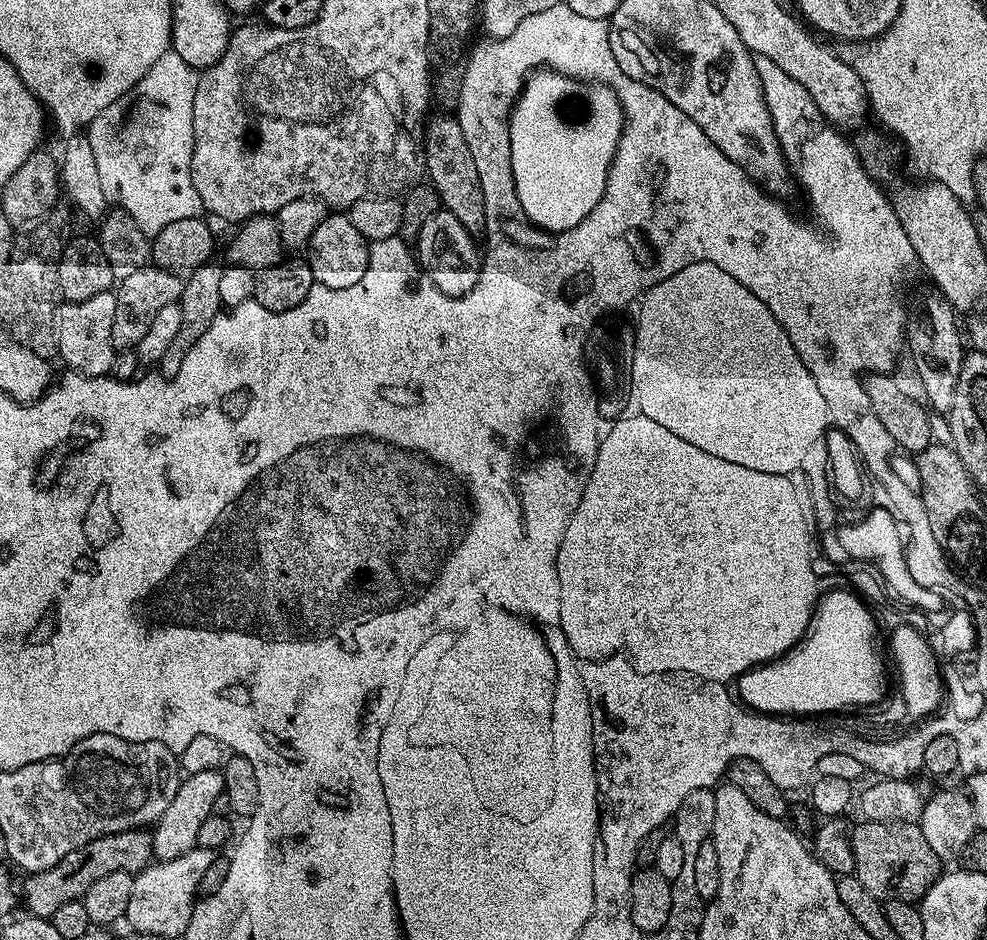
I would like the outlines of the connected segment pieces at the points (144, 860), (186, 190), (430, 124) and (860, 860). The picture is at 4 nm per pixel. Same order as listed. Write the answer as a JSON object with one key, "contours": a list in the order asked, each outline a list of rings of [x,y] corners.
{"contours":[[[[131,828],[125,832],[106,834],[102,838],[94,838],[86,846],[78,850],[70,850],[66,858],[59,860],[54,866],[35,874],[25,875],[22,884],[22,904],[33,916],[51,918],[58,906],[66,906],[68,900],[79,900],[98,882],[98,878],[106,874],[119,872],[140,872],[153,863],[152,834],[142,828]]],[[[166,51],[130,91],[106,106],[86,129],[97,160],[102,194],[109,205],[130,214],[138,230],[150,238],[159,234],[170,222],[194,219],[202,212],[198,190],[194,190],[190,174],[190,162],[194,154],[194,90],[198,90],[199,81],[200,72],[197,69],[189,66],[177,52]]],[[[455,115],[434,116],[427,121],[422,132],[427,183],[439,194],[443,211],[454,214],[454,218],[462,222],[467,232],[483,233],[486,206],[482,194],[482,178],[478,178],[474,154],[470,154],[470,146],[466,146],[466,134],[462,134],[462,126]]],[[[910,820],[860,822],[860,825],[850,832],[850,843],[854,854],[854,875],[858,878],[858,882],[862,882],[866,890],[870,890],[870,894],[874,894],[874,898],[878,901],[919,901],[920,897],[924,896],[926,890],[936,881],[937,876],[941,875],[942,861],[934,854],[934,850],[930,850],[930,845],[927,844],[919,823]]]]}

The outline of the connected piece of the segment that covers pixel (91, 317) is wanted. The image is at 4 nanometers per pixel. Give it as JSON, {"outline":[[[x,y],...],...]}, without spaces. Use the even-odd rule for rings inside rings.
{"outline":[[[115,291],[94,294],[94,298],[86,298],[82,302],[73,300],[61,303],[56,310],[56,350],[59,359],[68,363],[67,367],[74,372],[80,372],[83,376],[106,376],[112,371],[112,363],[118,349],[111,338],[115,312]]]}

